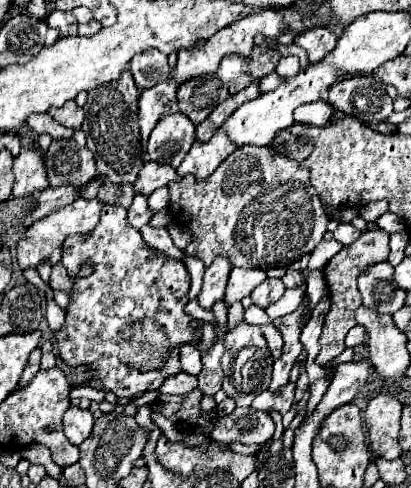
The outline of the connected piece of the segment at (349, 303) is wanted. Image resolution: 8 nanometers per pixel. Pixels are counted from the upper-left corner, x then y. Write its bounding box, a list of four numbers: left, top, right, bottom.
[316,229,390,365]

